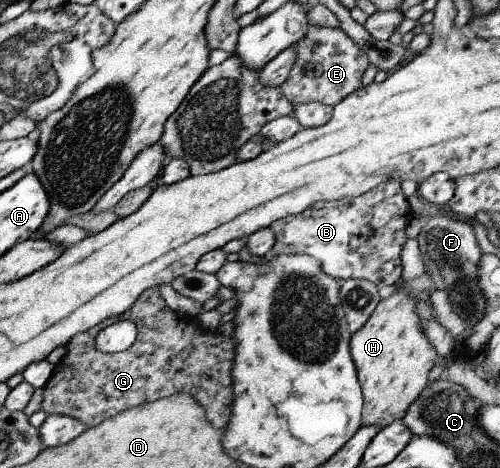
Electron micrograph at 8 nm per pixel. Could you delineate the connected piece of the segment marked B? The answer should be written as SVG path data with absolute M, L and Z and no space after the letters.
M381 182L372 190L357 197L345 196L337 200L315 202L307 206L299 214L285 216L269 224L267 228L273 232L275 240L269 254L291 256L291 254L307 254L319 262L321 272L325 276L342 283L345 280L367 280L377 289L395 285L401 278L401 248L406 242L405 228L412 219L409 214L407 200L397 182Z

